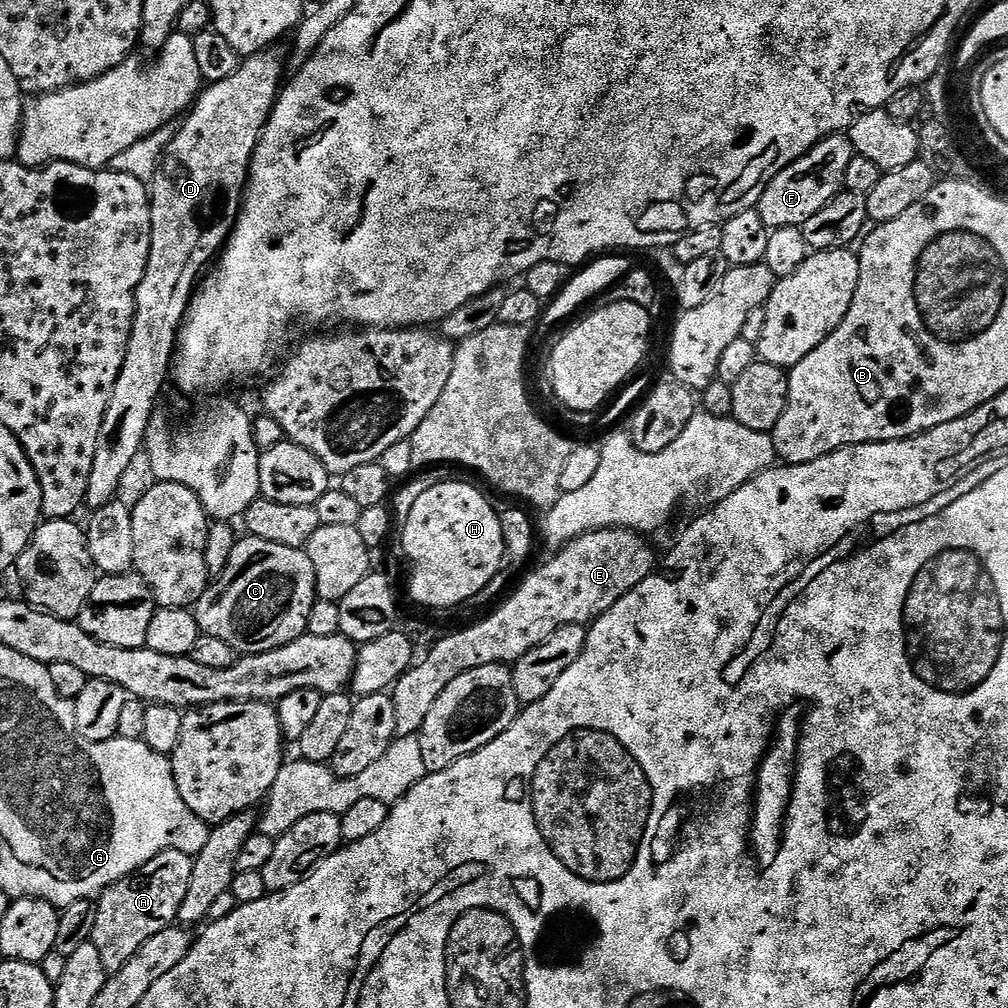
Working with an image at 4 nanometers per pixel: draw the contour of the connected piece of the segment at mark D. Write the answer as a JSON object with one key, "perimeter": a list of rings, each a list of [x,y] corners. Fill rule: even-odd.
{"perimeter":[[[265,50],[247,57],[247,59],[241,63],[240,68],[234,70],[234,74],[230,74],[230,78],[222,78],[222,82],[208,84],[207,87],[201,91],[200,95],[197,96],[195,103],[188,108],[182,120],[184,125],[182,125],[181,128],[177,127],[175,129],[173,140],[169,142],[169,146],[160,160],[157,172],[152,178],[150,183],[150,199],[152,202],[150,258],[146,262],[146,270],[142,274],[142,282],[138,282],[138,286],[136,287],[136,313],[134,314],[134,322],[130,330],[130,342],[126,342],[126,359],[122,362],[122,370],[118,370],[118,382],[114,382],[114,390],[110,390],[110,402],[106,406],[106,414],[102,418],[102,430],[98,430],[98,446],[94,449],[94,466],[91,467],[90,481],[87,483],[87,494],[85,496],[85,505],[91,511],[96,511],[108,504],[112,499],[115,499],[115,496],[119,493],[117,490],[135,456],[138,455],[139,452],[141,455],[142,449],[145,447],[148,439],[148,427],[150,426],[154,413],[157,411],[156,399],[159,398],[160,391],[164,388],[164,383],[167,385],[170,380],[172,357],[176,353],[176,338],[180,334],[180,324],[184,320],[185,313],[188,312],[188,306],[194,295],[194,289],[197,287],[202,273],[213,263],[214,257],[223,249],[228,237],[232,235],[233,228],[236,226],[236,217],[240,215],[240,202],[244,199],[244,186],[248,182],[248,171],[250,170],[252,155],[258,146],[261,134],[264,132],[266,122],[270,118],[272,108],[276,104],[276,97],[280,94],[282,87],[282,79],[280,80],[280,78],[283,74],[283,58],[276,53],[276,50]]]}

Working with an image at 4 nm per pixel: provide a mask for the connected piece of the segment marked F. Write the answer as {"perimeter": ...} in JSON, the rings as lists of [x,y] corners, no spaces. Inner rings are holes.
{"perimeter":[[[837,134],[819,140],[802,158],[785,166],[781,172],[766,186],[760,199],[758,210],[762,214],[762,222],[771,230],[803,226],[806,218],[814,218],[830,198],[834,198],[843,188],[846,169],[850,167],[853,155],[852,143],[847,135]]]}

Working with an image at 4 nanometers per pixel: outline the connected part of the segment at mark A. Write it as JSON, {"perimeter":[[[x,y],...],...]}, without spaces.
{"perimeter":[[[165,850],[146,866],[132,875],[114,882],[105,888],[95,901],[96,917],[91,943],[102,958],[102,966],[108,973],[122,970],[134,953],[158,930],[166,930],[177,923],[180,907],[190,886],[190,874],[194,874],[193,857],[182,850]]]}

